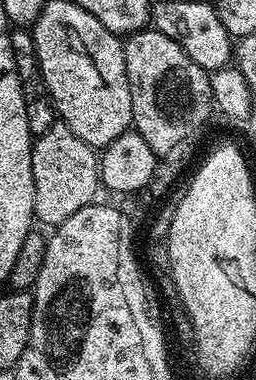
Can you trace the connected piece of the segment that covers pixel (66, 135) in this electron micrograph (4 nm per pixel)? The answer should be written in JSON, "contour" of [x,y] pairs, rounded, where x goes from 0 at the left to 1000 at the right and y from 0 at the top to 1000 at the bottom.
{"contour":[[[211,316],[199,337],[184,347],[141,355],[129,368],[129,397],[121,400],[121,463],[129,466],[129,568],[148,587],[219,600],[262,579],[262,568],[293,568],[309,547],[367,539],[363,521],[387,503],[395,474],[395,442],[387,434],[387,405],[367,387],[340,382],[277,337],[262,337],[254,324],[234,316]]]}

